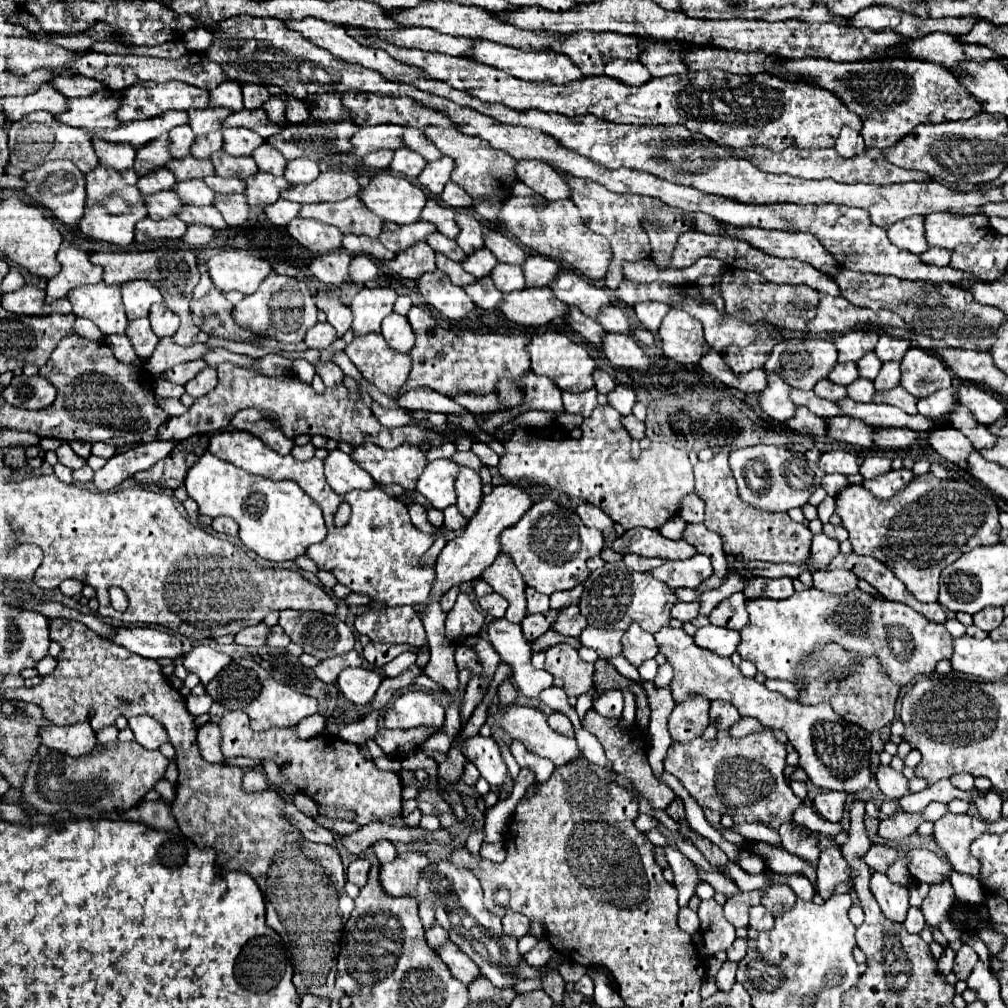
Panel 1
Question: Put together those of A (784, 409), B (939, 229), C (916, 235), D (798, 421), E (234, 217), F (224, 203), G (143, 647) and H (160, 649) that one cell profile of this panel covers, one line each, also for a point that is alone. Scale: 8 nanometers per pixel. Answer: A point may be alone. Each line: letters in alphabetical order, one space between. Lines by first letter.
A
B
C
D
E F
G H

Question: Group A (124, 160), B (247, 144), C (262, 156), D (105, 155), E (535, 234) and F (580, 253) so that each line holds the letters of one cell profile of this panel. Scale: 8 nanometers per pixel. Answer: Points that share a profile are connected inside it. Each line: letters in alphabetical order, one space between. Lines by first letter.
A D
B
C
E F

